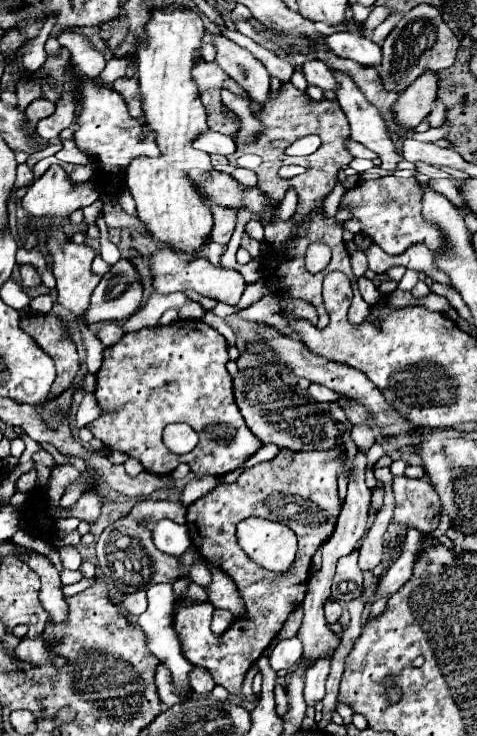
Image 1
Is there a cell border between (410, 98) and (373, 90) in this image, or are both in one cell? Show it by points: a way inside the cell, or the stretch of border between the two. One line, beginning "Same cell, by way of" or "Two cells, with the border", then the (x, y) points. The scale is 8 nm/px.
Two cells, with the border (399, 93), (398, 101), (396, 102), (396, 104), (394, 104), (394, 106), (392, 106), (392, 110), (395, 114), (396, 123), (400, 124), (401, 129)

